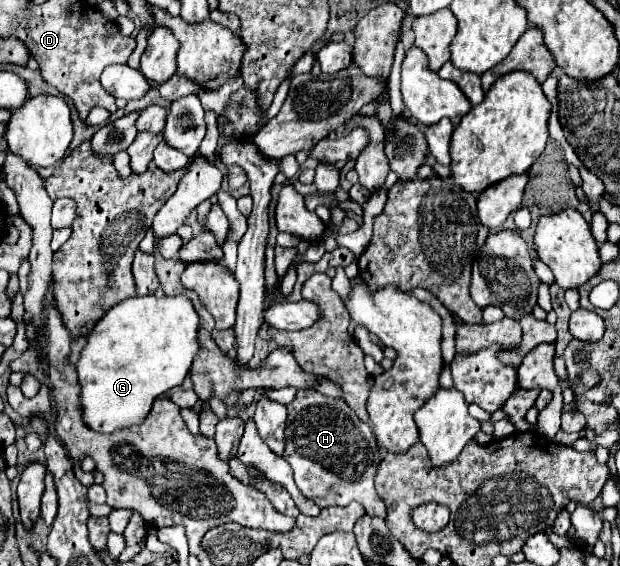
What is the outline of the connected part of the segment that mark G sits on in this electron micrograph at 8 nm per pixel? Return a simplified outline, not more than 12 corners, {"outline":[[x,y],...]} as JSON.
{"outline":[[133,296],[77,374],[97,432],[141,424],[199,352],[187,296]]}

